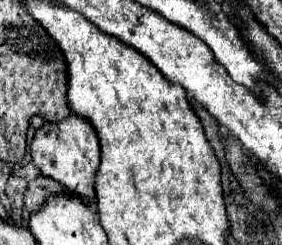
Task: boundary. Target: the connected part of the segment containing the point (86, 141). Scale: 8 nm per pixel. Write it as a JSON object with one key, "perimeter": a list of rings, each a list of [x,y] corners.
{"perimeter":[[[69,115],[67,119],[57,123],[47,121],[41,129],[37,129],[31,141],[33,163],[39,167],[39,171],[85,199],[95,199],[93,181],[99,165],[99,153],[99,141],[91,123],[77,115]]]}

